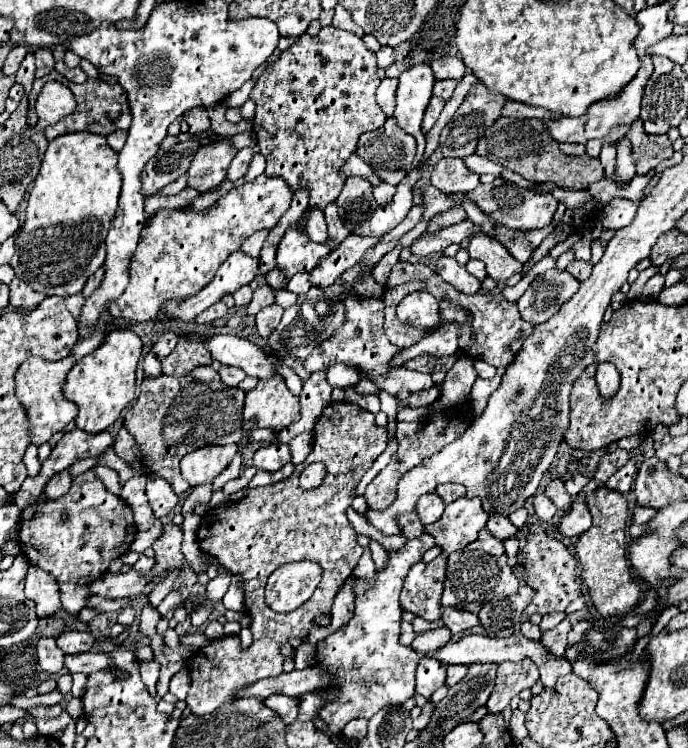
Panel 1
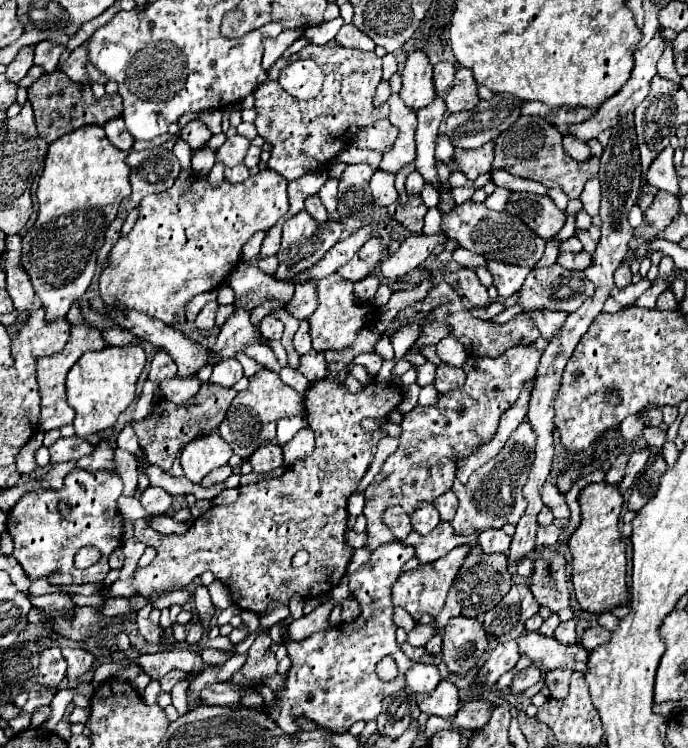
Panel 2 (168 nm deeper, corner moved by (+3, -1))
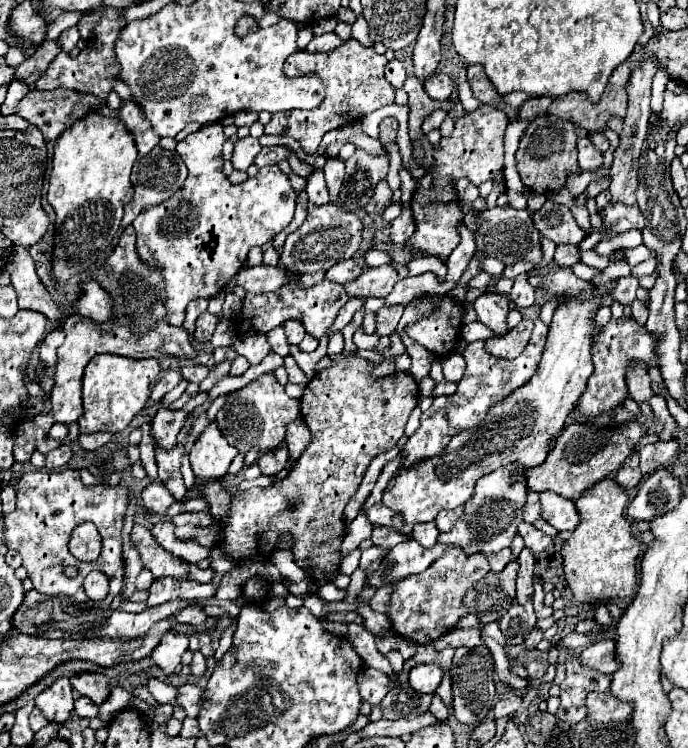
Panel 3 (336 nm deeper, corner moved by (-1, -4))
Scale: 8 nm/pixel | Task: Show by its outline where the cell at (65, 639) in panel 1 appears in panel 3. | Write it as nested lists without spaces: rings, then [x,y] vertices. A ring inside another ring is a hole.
[[[82,673],[72,677],[70,683],[80,695],[90,697],[94,705],[102,705],[110,697],[110,689],[112,689],[108,677],[102,673]]]

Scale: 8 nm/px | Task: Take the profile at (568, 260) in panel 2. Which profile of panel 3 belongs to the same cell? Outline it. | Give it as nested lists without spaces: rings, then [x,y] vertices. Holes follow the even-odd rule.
[[[556,245],[554,261],[556,261],[560,267],[572,267],[574,263],[580,261],[578,247],[576,247],[576,245]]]

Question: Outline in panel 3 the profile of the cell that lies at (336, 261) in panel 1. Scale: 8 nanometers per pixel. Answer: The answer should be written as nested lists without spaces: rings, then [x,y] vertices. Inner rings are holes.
[[[294,319],[284,323],[284,331],[286,331],[286,339],[288,339],[290,345],[298,345],[304,339],[304,335],[306,335],[304,325],[300,321],[294,321]]]

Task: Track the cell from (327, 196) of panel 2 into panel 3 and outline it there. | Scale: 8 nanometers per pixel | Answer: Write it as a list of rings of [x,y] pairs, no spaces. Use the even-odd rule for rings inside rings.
[[[328,159],[324,165],[324,175],[326,175],[326,183],[328,183],[328,191],[332,197],[336,197],[340,193],[340,185],[344,181],[344,161],[342,159]]]

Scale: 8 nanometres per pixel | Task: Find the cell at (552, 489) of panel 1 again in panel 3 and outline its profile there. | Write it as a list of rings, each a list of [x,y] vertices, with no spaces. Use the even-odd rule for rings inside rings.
[[[552,491],[540,493],[542,519],[558,531],[574,531],[578,525],[578,513],[570,499],[564,499]]]

